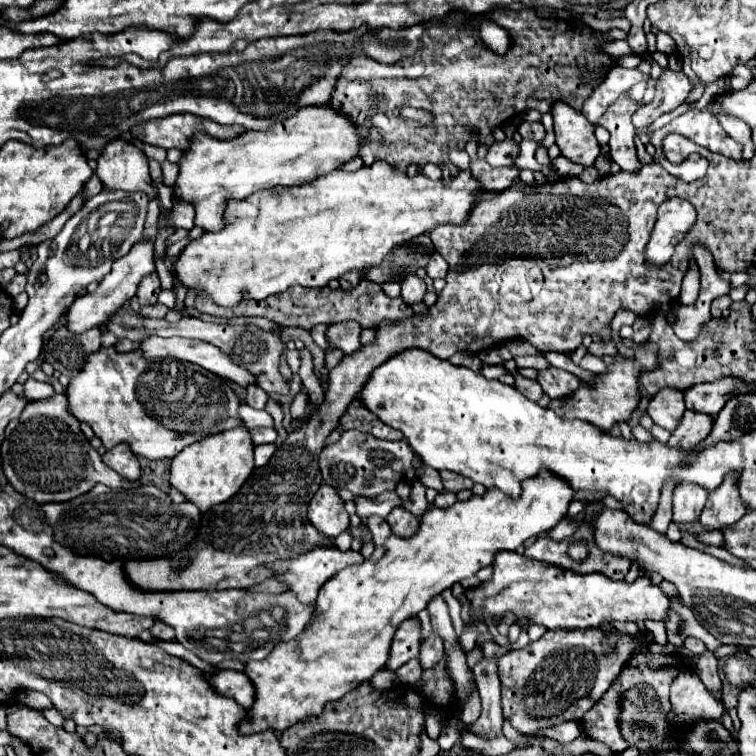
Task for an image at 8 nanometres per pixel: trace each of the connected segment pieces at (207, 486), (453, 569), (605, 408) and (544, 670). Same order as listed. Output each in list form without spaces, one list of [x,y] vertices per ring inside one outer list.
[[[243,427],[207,435],[201,441],[195,441],[189,447],[185,447],[177,457],[173,457],[171,485],[179,489],[201,511],[205,511],[221,501],[227,501],[241,489],[241,485],[255,469],[253,449],[255,445],[253,445],[251,433],[249,429],[243,429]]]
[[[541,469],[535,477],[521,483],[521,495],[517,499],[491,487],[483,495],[471,495],[467,501],[457,501],[447,509],[431,507],[421,517],[417,533],[409,539],[393,535],[385,519],[377,515],[369,517],[367,527],[375,543],[373,555],[361,565],[345,567],[321,587],[315,601],[313,621],[297,639],[279,643],[263,661],[247,663],[245,673],[251,677],[257,689],[257,701],[253,709],[249,709],[249,721],[241,723],[241,733],[261,733],[265,729],[283,731],[289,725],[309,717],[309,713],[319,713],[325,701],[337,701],[355,689],[361,681],[371,679],[379,669],[385,667],[395,631],[405,619],[415,617],[433,597],[441,595],[445,589],[451,589],[461,579],[473,577],[479,569],[493,565],[497,553],[515,551],[529,537],[537,537],[541,531],[553,529],[557,521],[567,517],[567,509],[573,497],[575,491],[565,479],[557,477],[549,469]]]
[[[645,343],[645,345],[633,345],[633,359],[625,359],[621,353],[617,353],[613,359],[615,363],[607,367],[605,373],[597,373],[593,381],[579,381],[579,389],[573,391],[567,399],[555,399],[551,401],[551,409],[565,419],[581,419],[591,425],[595,425],[601,433],[609,433],[613,425],[617,423],[627,423],[631,419],[631,413],[637,409],[641,401],[639,393],[639,379],[641,373],[657,369],[657,345],[655,343]]]
[[[559,629],[547,631],[539,641],[529,643],[523,649],[511,649],[499,659],[499,679],[501,679],[501,703],[503,713],[511,719],[513,727],[519,733],[535,733],[543,727],[555,727],[563,721],[579,721],[609,689],[617,673],[603,673],[603,655],[605,649],[601,645],[603,631],[601,629]]]

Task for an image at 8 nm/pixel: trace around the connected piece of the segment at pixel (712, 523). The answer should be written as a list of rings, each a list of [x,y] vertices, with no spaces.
[[[727,475],[723,483],[709,493],[705,509],[699,517],[705,529],[725,529],[747,513],[737,483],[739,481],[735,475]]]

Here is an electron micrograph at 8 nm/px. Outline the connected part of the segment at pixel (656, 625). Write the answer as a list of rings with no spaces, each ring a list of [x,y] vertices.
[[[647,619],[647,621],[645,621],[645,627],[653,633],[655,643],[659,643],[659,645],[665,645],[665,643],[667,643],[667,635],[665,635],[665,621],[653,621],[653,619]]]

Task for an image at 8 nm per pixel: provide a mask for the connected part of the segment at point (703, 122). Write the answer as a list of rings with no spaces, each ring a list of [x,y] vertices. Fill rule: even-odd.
[[[687,111],[681,117],[673,119],[671,123],[667,123],[665,127],[657,129],[651,137],[651,143],[655,145],[655,163],[665,163],[665,153],[663,153],[663,139],[671,133],[679,133],[687,139],[691,139],[693,143],[707,147],[713,153],[721,153],[725,157],[731,159],[741,159],[743,153],[743,145],[735,143],[725,131],[723,127],[717,123],[717,119],[709,113],[709,111]]]

